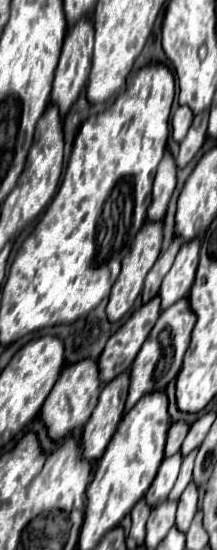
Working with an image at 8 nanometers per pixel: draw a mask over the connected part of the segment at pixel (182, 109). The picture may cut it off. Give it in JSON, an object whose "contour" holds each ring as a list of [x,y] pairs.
{"contour":[[[179,106],[171,118],[171,126],[173,126],[173,140],[181,142],[191,126],[193,120],[193,112],[189,106]]]}

